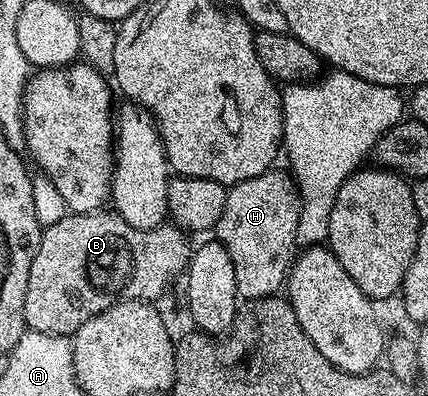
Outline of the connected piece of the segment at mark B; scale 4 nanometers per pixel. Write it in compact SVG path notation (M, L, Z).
M114 210L63 216L61 222L46 225L39 237L37 254L33 254L33 266L29 266L29 282L25 286L24 325L43 334L71 338L78 328L89 322L89 318L100 316L120 300L155 302L178 276L180 279L184 275L193 251L192 245L187 245L187 239L188 233L171 222L149 230L137 230Z

